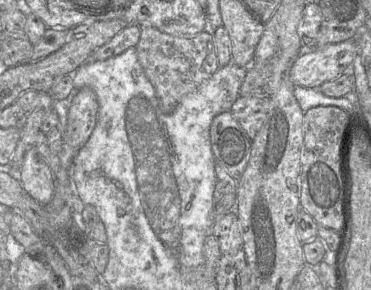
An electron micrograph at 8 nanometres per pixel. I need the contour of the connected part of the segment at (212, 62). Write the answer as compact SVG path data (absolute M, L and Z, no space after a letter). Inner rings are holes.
M140 24L136 50L145 75L155 88L159 107L164 114L173 113L186 95L197 91L220 68L211 29L192 36L176 37L151 25Z

